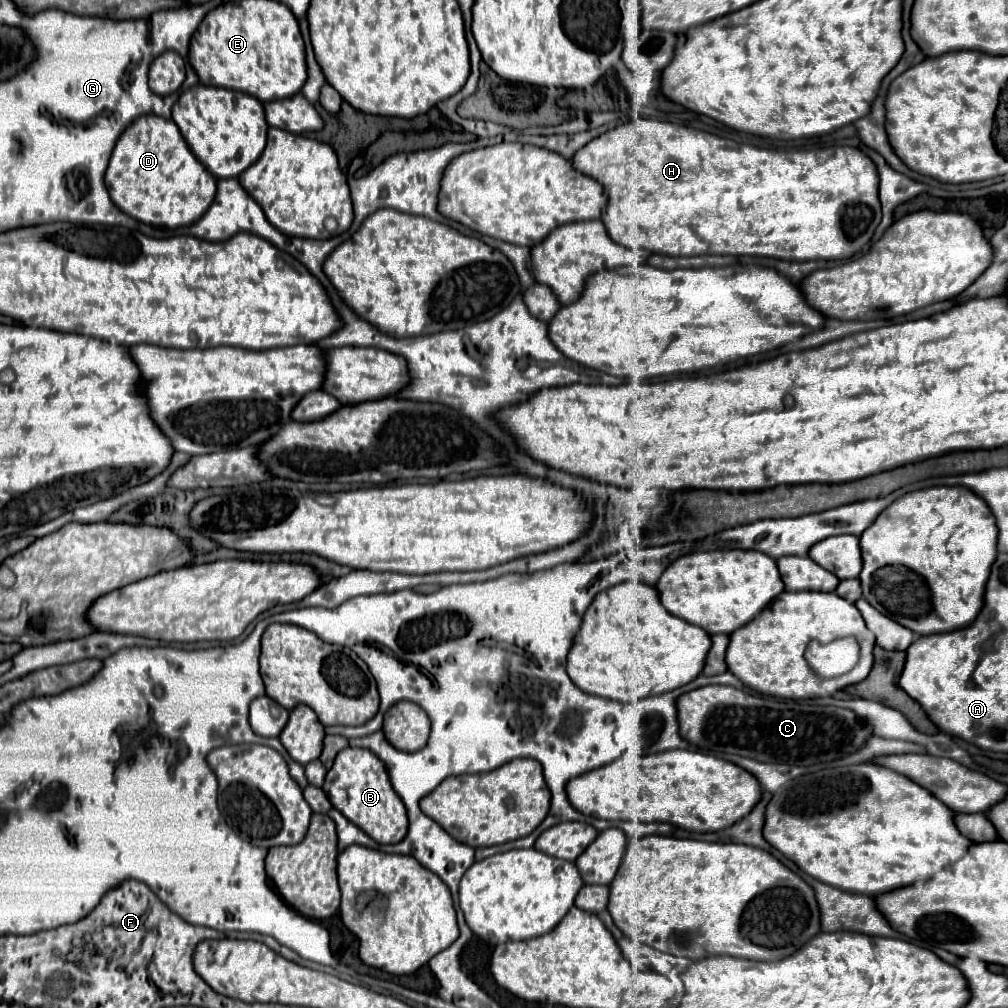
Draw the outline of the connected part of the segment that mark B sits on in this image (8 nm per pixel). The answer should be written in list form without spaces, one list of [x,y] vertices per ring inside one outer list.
[[[343,749],[335,759],[333,769],[327,771],[323,791],[335,809],[339,809],[351,823],[361,827],[377,843],[399,843],[405,839],[409,829],[407,809],[393,789],[383,761],[369,749]]]

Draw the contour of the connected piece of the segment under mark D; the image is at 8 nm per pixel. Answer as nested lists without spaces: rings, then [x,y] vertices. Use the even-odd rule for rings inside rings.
[[[143,115],[131,123],[119,137],[111,163],[105,173],[105,185],[113,203],[129,217],[147,225],[183,227],[191,225],[211,207],[217,191],[217,179],[205,171],[205,165],[189,151],[179,127],[171,119]]]

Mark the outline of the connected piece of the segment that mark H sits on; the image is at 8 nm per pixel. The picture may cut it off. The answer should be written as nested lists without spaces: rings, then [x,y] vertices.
[[[635,119],[589,141],[575,153],[573,165],[603,183],[609,197],[603,223],[609,223],[609,237],[629,249],[647,249],[673,257],[759,255],[789,261],[845,259],[869,243],[881,221],[877,167],[857,147],[771,151],[685,125]]]

